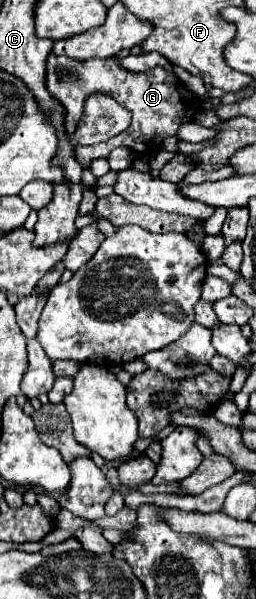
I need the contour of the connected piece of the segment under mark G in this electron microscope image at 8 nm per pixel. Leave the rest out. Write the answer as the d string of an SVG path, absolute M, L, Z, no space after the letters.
M49 54L47 70L45 70L45 86L49 94L59 100L65 106L65 128L73 132L77 126L81 114L83 114L83 102L93 92L109 92L119 104L129 108L133 112L133 120L125 132L111 138L107 144L95 144L95 146L79 146L75 150L75 158L79 164L87 166L95 158L107 158L109 152L117 146L131 148L137 154L151 156L159 150L161 140L167 136L175 136L177 128L183 122L191 122L195 114L199 112L199 98L187 90L187 86L173 74L165 72L163 68L151 68L145 72L127 72L123 70L113 58L107 60L69 60L67 56L53 56Z

